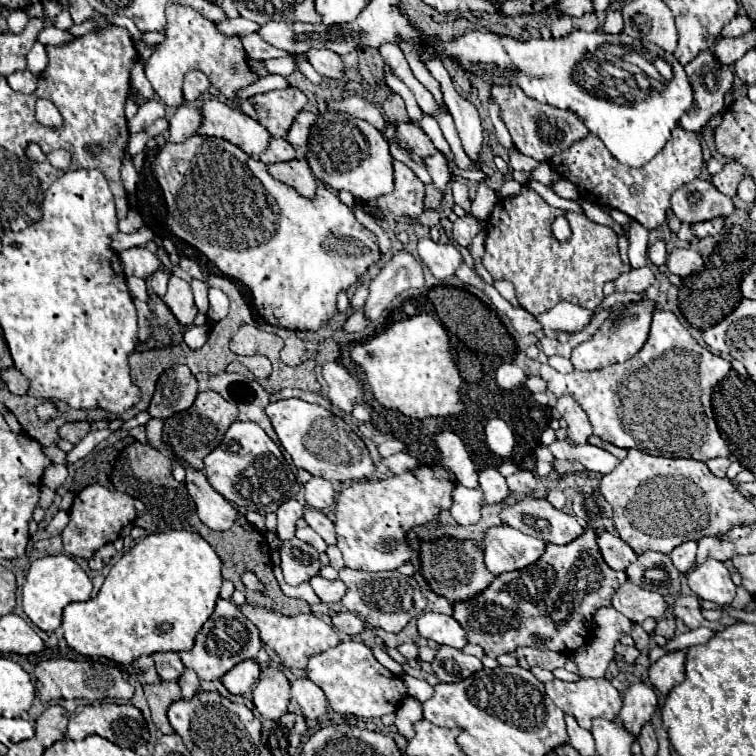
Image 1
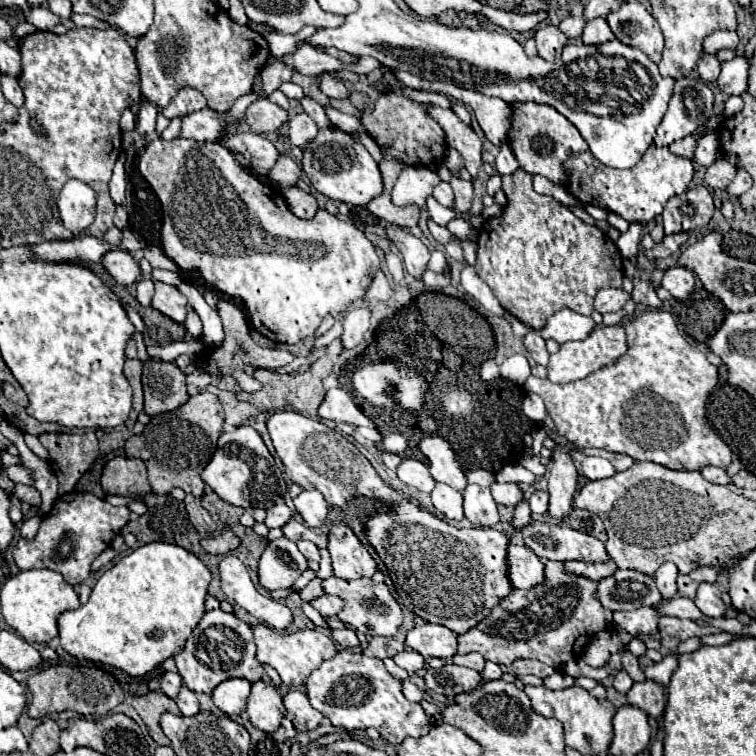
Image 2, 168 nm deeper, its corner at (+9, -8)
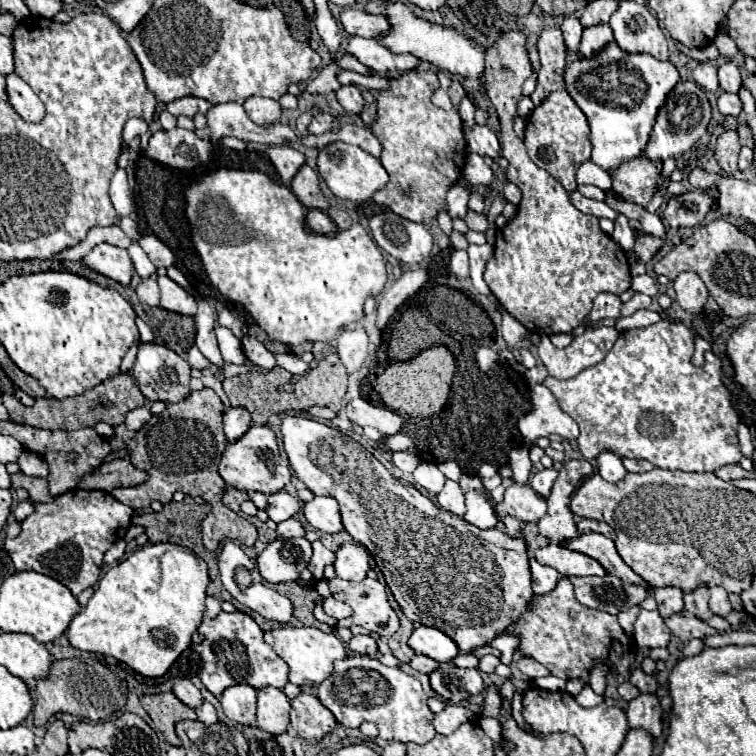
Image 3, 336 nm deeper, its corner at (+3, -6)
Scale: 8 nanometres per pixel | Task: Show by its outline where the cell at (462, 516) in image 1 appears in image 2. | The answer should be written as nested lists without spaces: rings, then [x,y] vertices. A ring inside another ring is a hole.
[[[438,482],[436,488],[432,490],[432,504],[434,508],[444,514],[448,520],[462,520],[464,512],[462,512],[462,492]]]

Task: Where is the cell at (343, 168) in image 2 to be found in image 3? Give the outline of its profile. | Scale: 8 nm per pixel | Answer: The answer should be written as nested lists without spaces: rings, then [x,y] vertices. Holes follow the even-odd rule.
[[[332,142],[320,150],[318,172],[334,196],[352,202],[366,202],[374,192],[388,184],[388,172],[380,164],[380,160],[364,152],[360,146],[352,146],[346,142]]]

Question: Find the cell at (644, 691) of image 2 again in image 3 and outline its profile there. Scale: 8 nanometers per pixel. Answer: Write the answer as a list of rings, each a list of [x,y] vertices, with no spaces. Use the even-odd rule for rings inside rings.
[[[640,694],[638,698],[630,700],[626,716],[630,728],[644,728],[654,738],[662,734],[662,710],[656,694]]]

